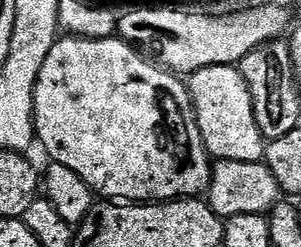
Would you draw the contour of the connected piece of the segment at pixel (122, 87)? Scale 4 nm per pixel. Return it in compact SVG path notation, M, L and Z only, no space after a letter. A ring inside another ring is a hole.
M66 35L51 46L33 95L33 127L52 163L75 170L98 197L113 202L197 198L208 189L211 157L205 149L188 83L127 41Z

